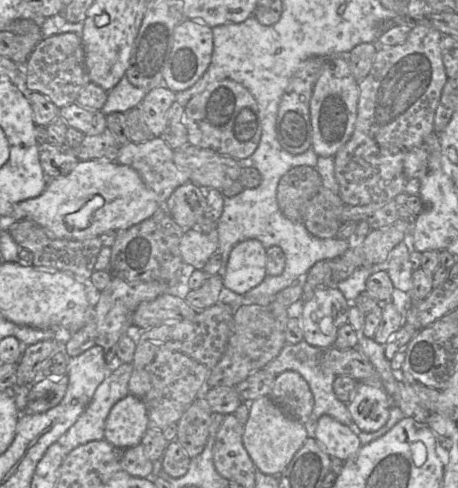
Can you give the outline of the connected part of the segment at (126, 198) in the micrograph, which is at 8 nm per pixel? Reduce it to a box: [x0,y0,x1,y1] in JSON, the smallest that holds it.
[8,160,160,241]

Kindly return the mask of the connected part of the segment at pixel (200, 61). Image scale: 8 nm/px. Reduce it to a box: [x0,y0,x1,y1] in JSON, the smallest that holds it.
[164,19,213,92]

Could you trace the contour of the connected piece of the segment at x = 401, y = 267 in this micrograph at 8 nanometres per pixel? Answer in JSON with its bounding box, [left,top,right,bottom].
[384,238,413,293]

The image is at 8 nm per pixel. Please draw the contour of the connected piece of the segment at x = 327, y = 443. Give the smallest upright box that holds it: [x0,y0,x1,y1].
[311,415,361,460]

